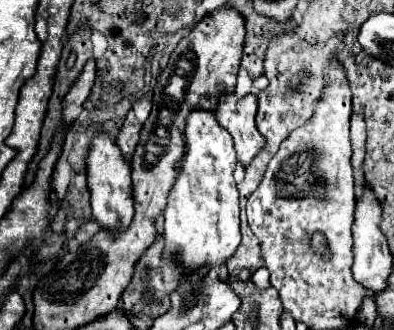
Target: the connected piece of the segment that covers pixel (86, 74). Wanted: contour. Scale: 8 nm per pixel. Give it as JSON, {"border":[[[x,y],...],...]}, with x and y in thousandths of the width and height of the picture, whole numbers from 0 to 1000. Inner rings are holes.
{"border":[[[231,179],[231,185],[216,197],[216,209],[211,209],[206,233],[195,239],[195,252],[180,264],[175,288],[165,294],[160,324],[180,318],[180,312],[190,312],[190,318],[211,318],[211,306],[221,300],[221,288],[226,288],[226,276],[231,276],[236,245],[241,245],[241,185]]]}

